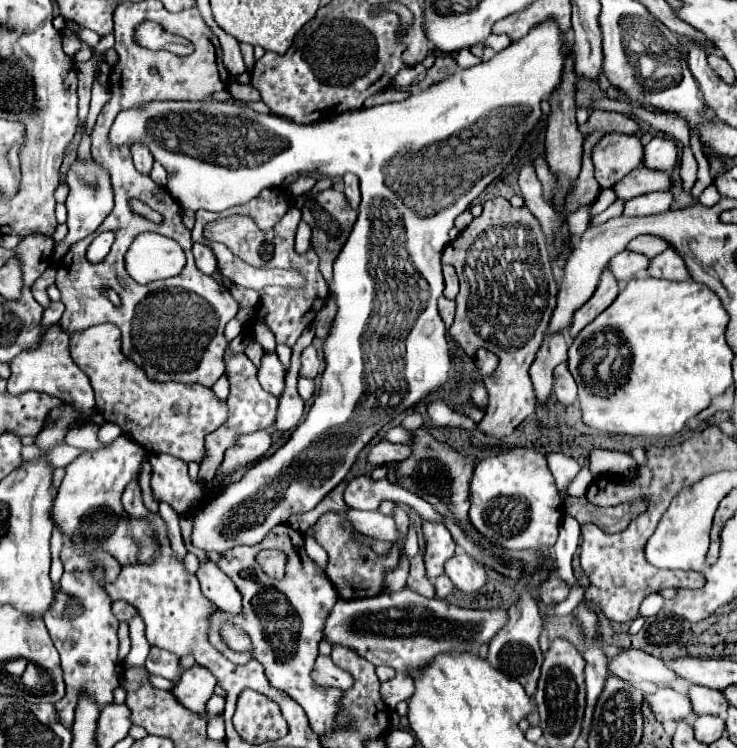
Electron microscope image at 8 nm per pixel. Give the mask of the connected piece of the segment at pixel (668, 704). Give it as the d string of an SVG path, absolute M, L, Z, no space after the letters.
M659 688L655 694L647 696L653 712L655 712L655 718L659 722L665 722L665 720L685 720L693 714L693 708L691 708L691 702L687 696L675 692L673 688Z

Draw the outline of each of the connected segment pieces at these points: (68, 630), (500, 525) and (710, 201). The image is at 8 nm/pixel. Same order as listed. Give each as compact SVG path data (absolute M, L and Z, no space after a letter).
M65 540L61 548L61 560L63 560L65 572L59 582L55 602L49 608L49 612L45 612L43 620L55 642L57 652L61 654L61 668L63 668L63 678L67 684L67 694L61 702L55 704L55 710L59 714L59 720L67 728L71 728L79 692L91 694L99 706L105 706L113 702L113 690L121 684L123 666L119 664L119 658L117 658L119 620L111 612L113 600L109 598L105 588L93 578L95 566L103 568L105 582L113 582L121 568L117 560L99 542L75 545L71 540Z
M511 448L503 456L491 456L477 464L469 494L469 520L489 542L507 550L553 546L563 518L563 502L539 450Z
M711 184L711 186L707 186L707 188L703 190L703 194L699 196L699 202L701 202L703 206L715 206L715 204L719 202L719 198L721 198L719 190Z

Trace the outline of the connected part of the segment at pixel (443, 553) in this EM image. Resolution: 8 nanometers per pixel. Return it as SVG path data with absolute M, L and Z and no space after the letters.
M423 520L423 534L425 534L427 578L435 580L443 572L445 562L455 554L455 542L443 524L433 524Z

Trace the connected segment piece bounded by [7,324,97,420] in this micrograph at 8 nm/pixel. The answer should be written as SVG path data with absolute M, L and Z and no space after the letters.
M57 324L49 326L39 348L19 354L9 364L11 364L11 378L7 380L7 392L9 394L21 394L27 390L37 390L37 392L45 392L45 394L55 396L55 398L63 400L65 404L73 406L79 412L81 420L91 420L97 414L95 396L93 396L93 388L89 384L89 378L71 360L67 334L61 332L61 328L57 328Z

